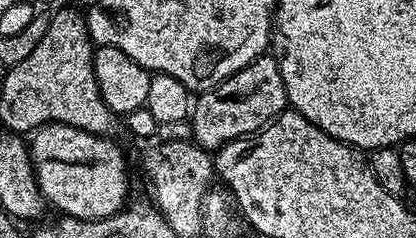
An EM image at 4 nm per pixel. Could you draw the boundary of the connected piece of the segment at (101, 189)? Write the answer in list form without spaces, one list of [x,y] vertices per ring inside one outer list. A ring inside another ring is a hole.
[[[58,122],[42,126],[31,138],[33,171],[37,174],[37,183],[50,207],[62,210],[62,215],[83,220],[110,218],[125,209],[129,194],[129,174],[125,171],[125,154],[112,141],[112,137],[103,134],[83,132],[79,128],[64,126]]]

